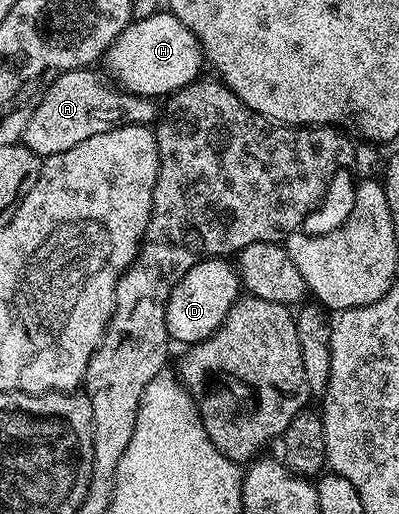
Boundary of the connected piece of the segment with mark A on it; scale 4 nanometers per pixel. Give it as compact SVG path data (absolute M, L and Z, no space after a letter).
M84 68L59 74L42 91L21 139L22 145L29 147L40 159L69 152L69 148L81 144L81 140L89 140L89 136L97 136L97 132L109 132L114 126L151 126L156 121L156 103L152 99L130 94L112 84L102 73L94 74L93 71Z

